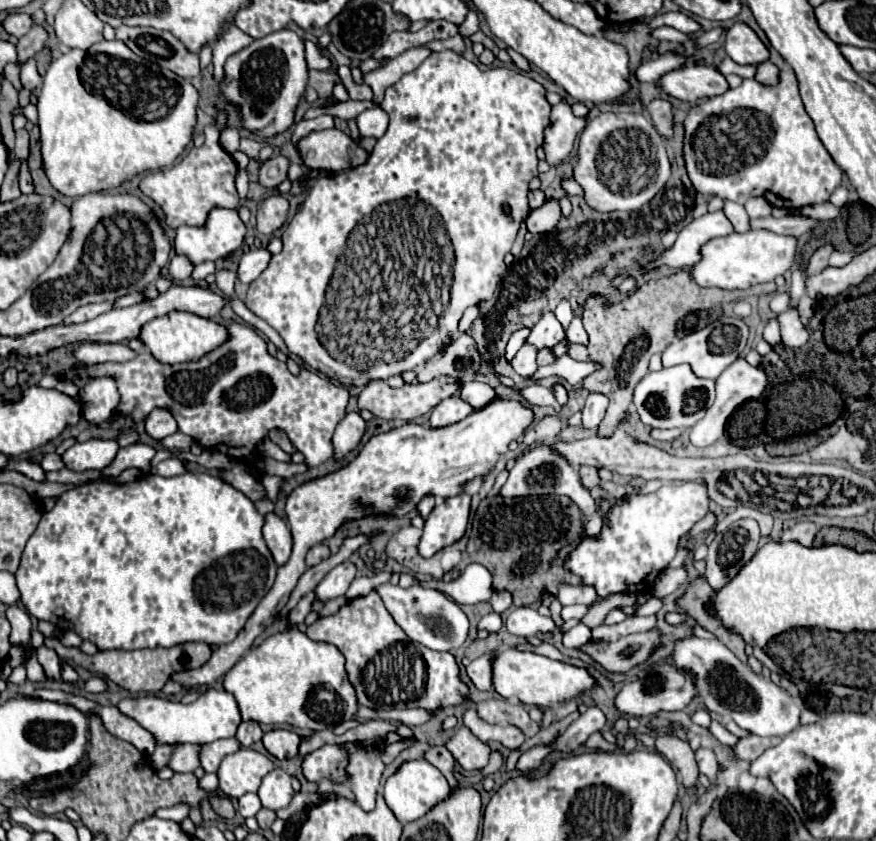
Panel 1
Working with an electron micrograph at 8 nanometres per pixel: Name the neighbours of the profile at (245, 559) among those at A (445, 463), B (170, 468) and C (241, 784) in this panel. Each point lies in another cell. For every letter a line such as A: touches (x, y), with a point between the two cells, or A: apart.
A: touches (252, 612)
B: touches (166, 476)
C: apart

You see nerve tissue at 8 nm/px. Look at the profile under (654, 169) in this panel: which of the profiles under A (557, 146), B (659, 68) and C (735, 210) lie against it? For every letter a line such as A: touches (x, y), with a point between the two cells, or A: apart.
A: touches (581, 132)
B: apart
C: apart

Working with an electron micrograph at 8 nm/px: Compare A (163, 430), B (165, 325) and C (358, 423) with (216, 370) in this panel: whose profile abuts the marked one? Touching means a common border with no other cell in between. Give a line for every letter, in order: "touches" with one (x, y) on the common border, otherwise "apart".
A: touches (168, 411)
B: touches (193, 359)
C: touches (334, 432)

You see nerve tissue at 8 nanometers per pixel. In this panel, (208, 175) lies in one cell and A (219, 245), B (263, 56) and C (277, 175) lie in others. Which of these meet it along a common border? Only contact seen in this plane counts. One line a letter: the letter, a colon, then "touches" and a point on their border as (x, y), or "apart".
A: touches (206, 216)
B: apart
C: apart

